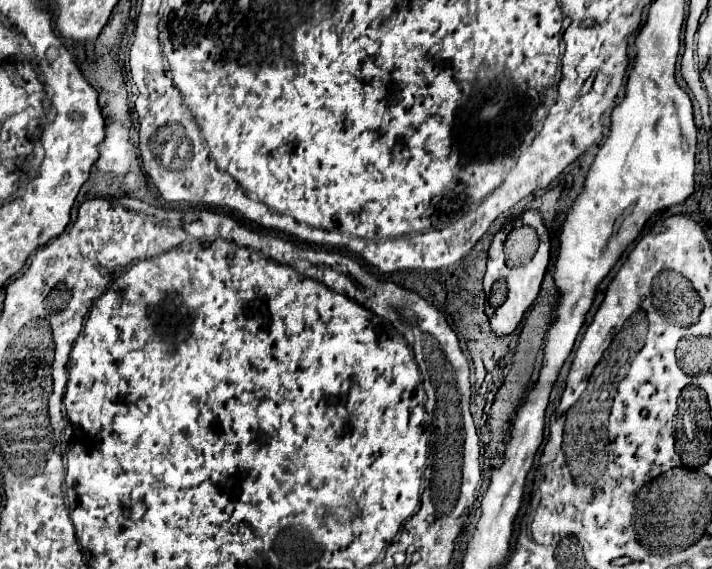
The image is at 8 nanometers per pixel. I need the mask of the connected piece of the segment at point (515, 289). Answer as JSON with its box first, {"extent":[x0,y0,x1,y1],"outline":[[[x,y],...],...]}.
{"extent":[485,210,551,336],"outline":[[[525,210],[523,216],[517,218],[513,226],[519,226],[519,224],[535,226],[541,244],[539,244],[539,250],[535,252],[535,256],[533,256],[529,262],[519,264],[519,266],[515,266],[515,268],[509,270],[509,276],[507,276],[507,300],[505,300],[501,306],[497,306],[497,308],[485,308],[485,314],[489,316],[491,328],[493,328],[493,332],[495,332],[497,336],[511,334],[511,332],[519,326],[523,314],[527,312],[527,308],[533,304],[533,300],[535,300],[537,294],[539,294],[539,288],[541,288],[541,282],[543,282],[543,276],[545,276],[545,270],[547,270],[547,264],[549,264],[549,254],[551,254],[549,230],[547,230],[547,226],[545,226],[543,214],[541,214],[539,210]]]}

